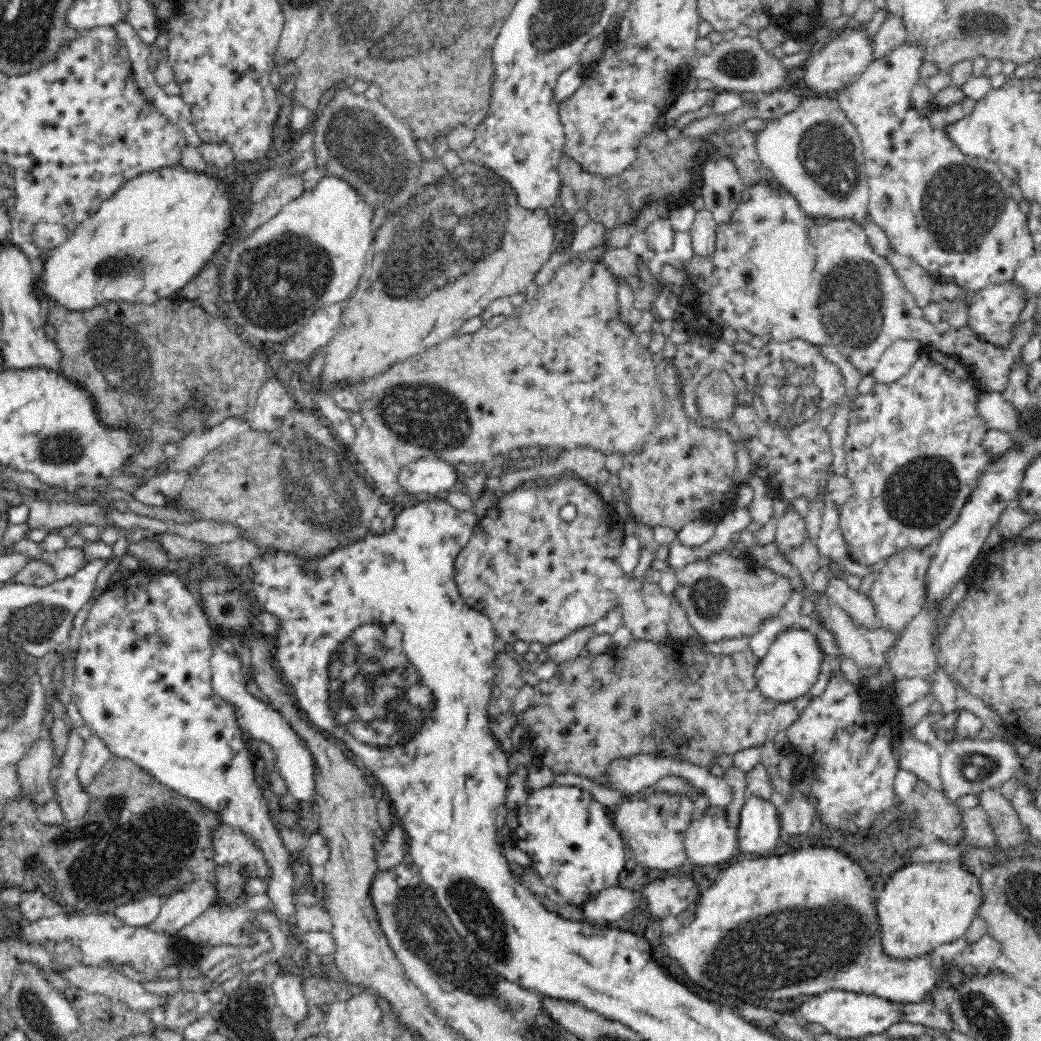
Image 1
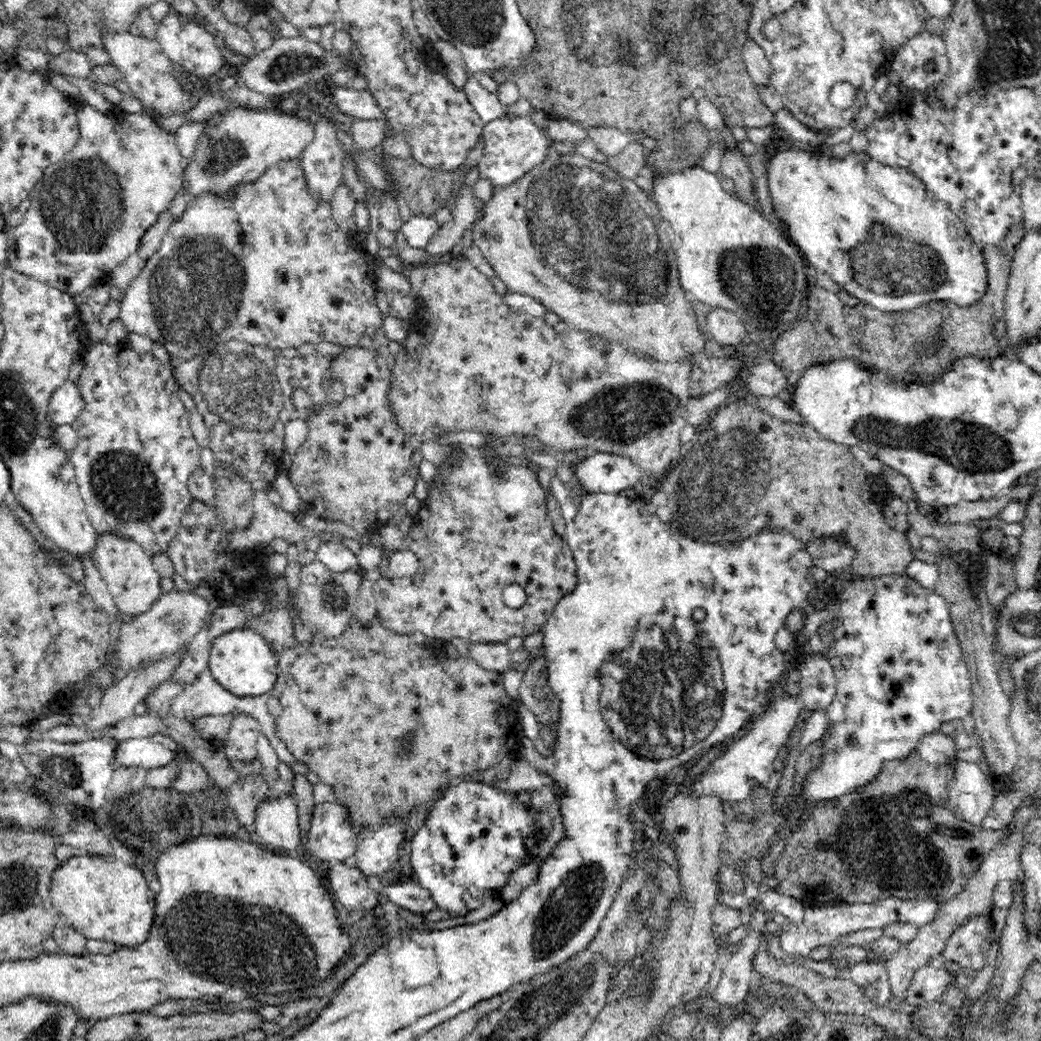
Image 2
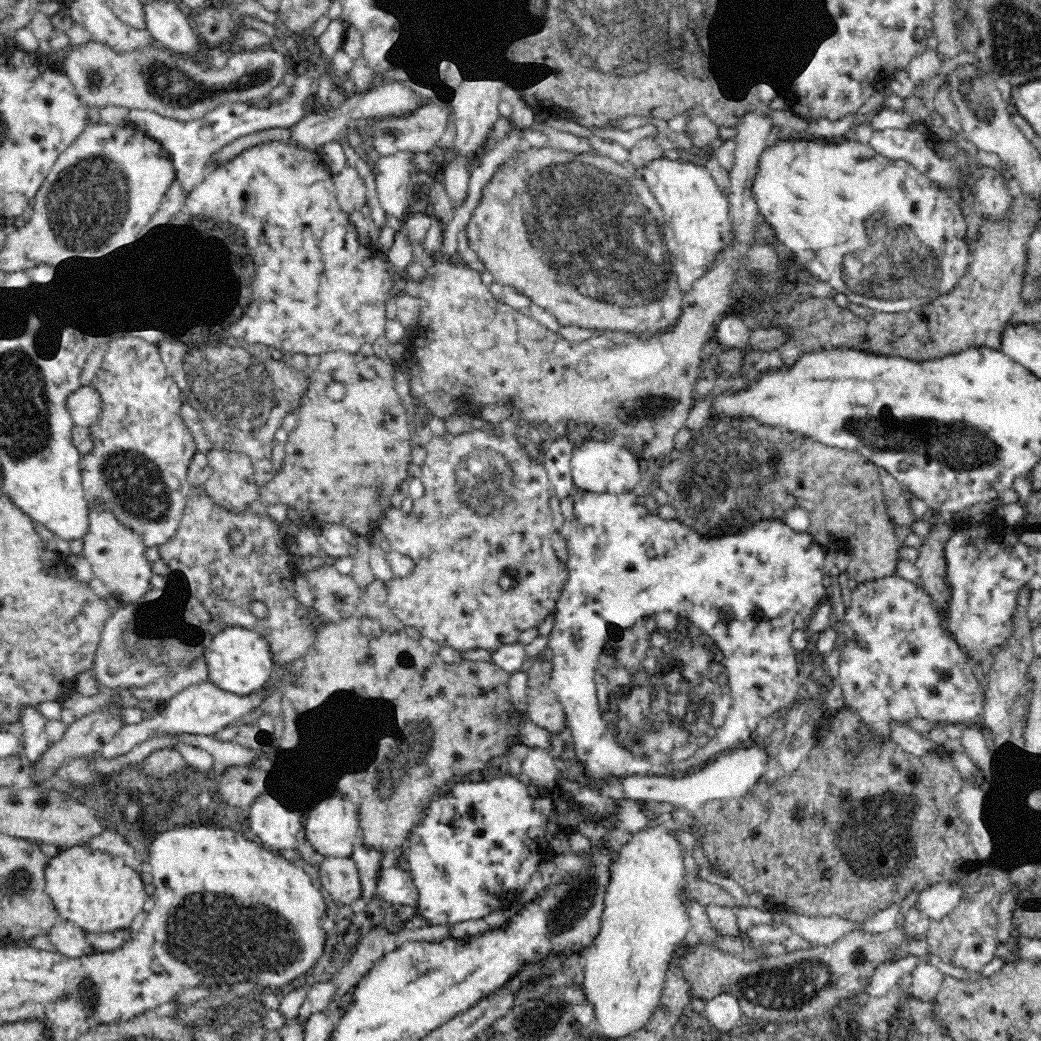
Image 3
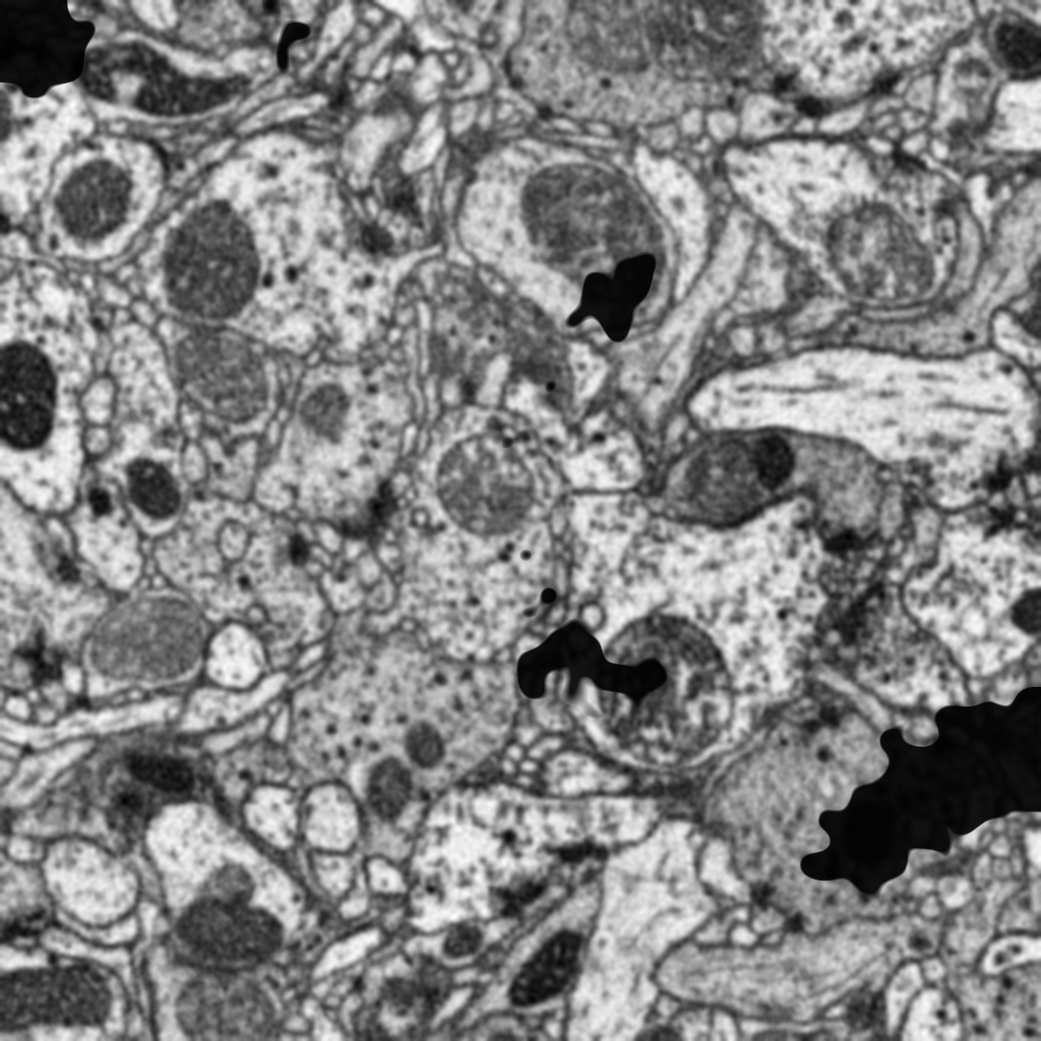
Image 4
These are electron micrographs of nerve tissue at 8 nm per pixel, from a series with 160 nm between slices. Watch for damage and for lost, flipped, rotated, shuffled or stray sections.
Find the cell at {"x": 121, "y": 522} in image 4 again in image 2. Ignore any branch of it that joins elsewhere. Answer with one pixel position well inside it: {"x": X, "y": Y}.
{"x": 130, "y": 573}

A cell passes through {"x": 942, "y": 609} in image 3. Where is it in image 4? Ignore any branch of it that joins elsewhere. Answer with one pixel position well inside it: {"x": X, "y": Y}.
{"x": 927, "y": 520}

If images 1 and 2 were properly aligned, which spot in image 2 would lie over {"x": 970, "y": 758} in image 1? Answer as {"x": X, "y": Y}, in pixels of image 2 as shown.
{"x": 70, "y": 758}

